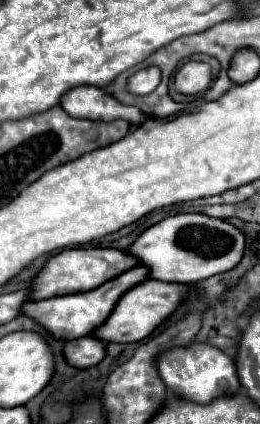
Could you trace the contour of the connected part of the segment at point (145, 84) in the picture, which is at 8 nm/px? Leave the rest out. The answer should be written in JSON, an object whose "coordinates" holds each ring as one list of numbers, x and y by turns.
{"coordinates":[[155,66,137,70,129,80,127,80,127,92,137,94,137,96,145,96,151,94,161,82,161,70]]}

